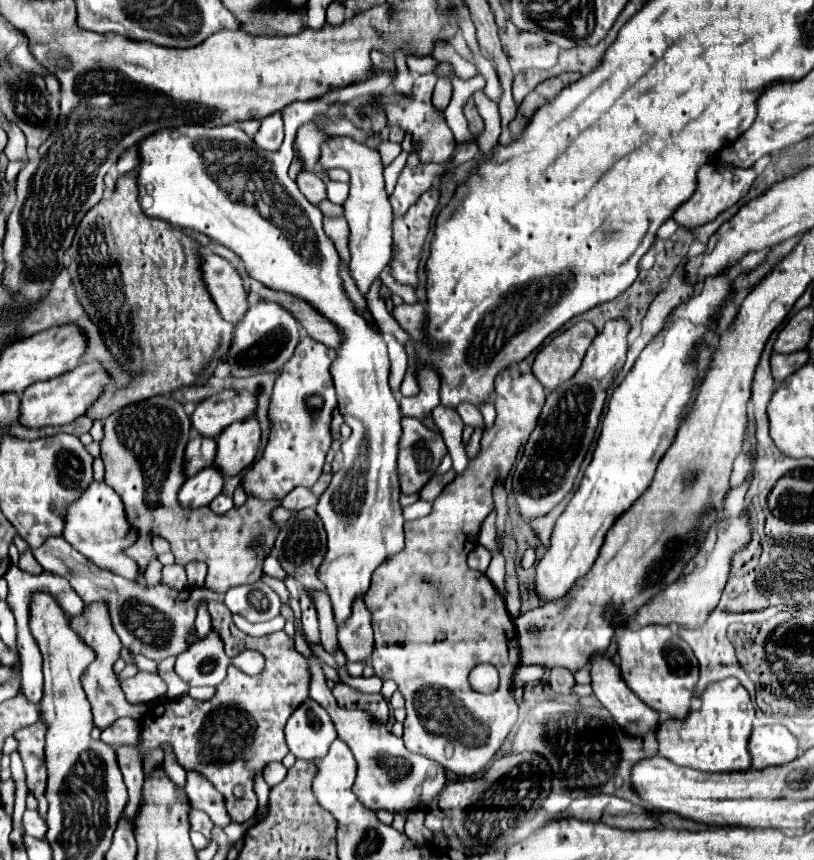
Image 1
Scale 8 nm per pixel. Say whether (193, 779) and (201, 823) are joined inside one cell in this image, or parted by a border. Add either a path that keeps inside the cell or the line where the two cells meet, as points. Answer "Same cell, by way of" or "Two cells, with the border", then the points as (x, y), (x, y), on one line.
Two cells, with the border (192, 809), (202, 810), (203, 812), (206, 812), (209, 815), (209, 818), (211, 818), (211, 820), (213, 821), (214, 827)

